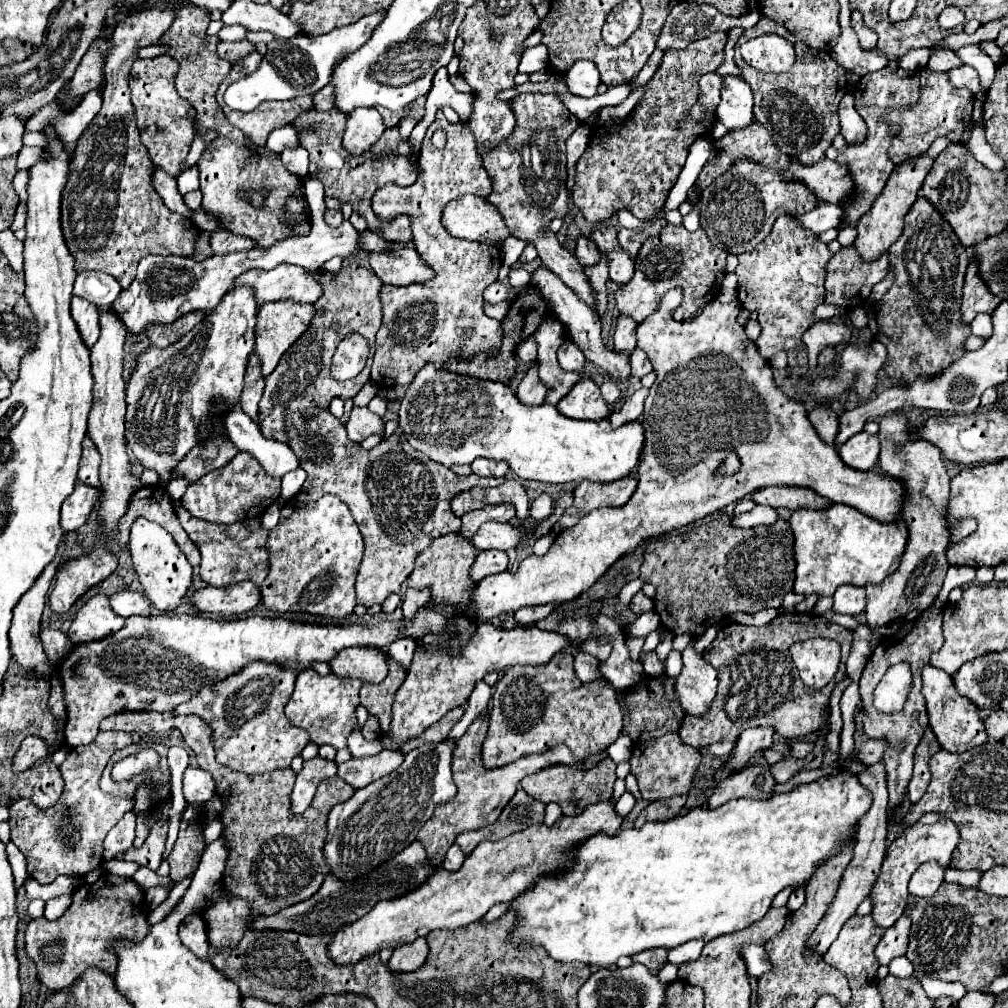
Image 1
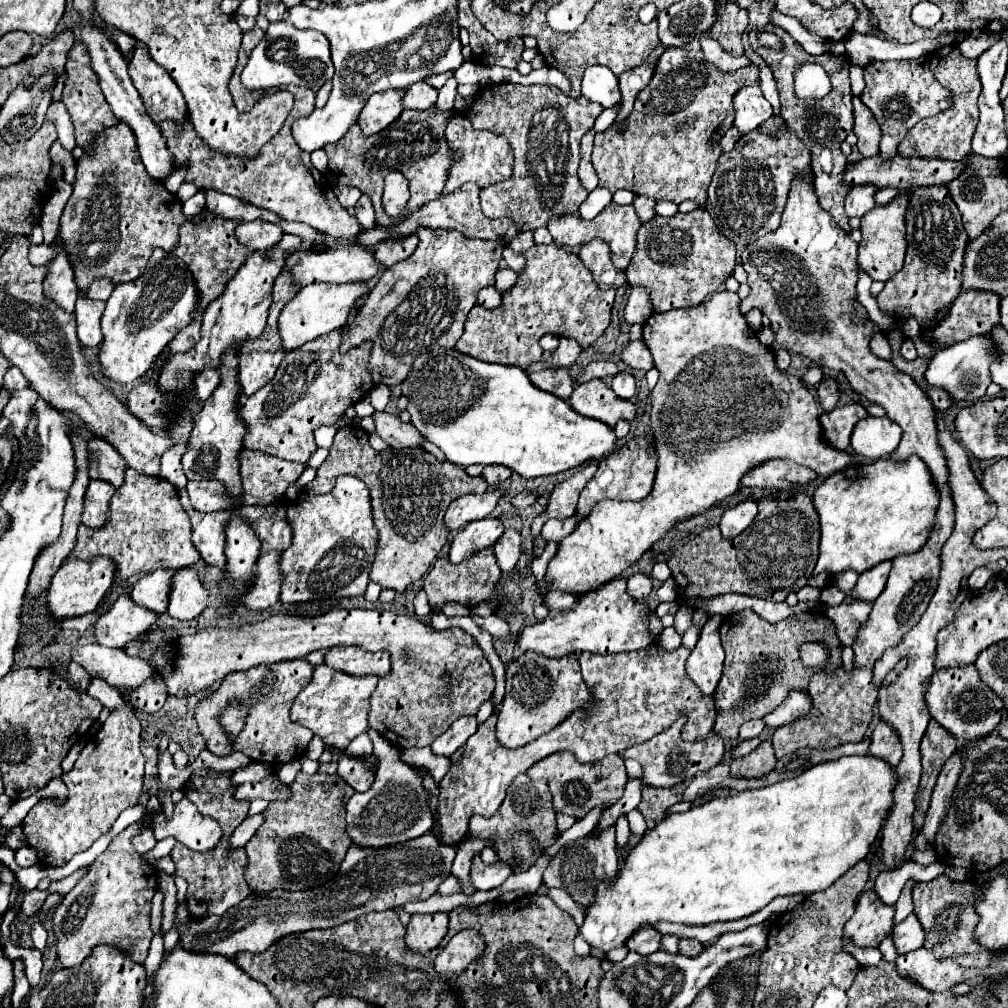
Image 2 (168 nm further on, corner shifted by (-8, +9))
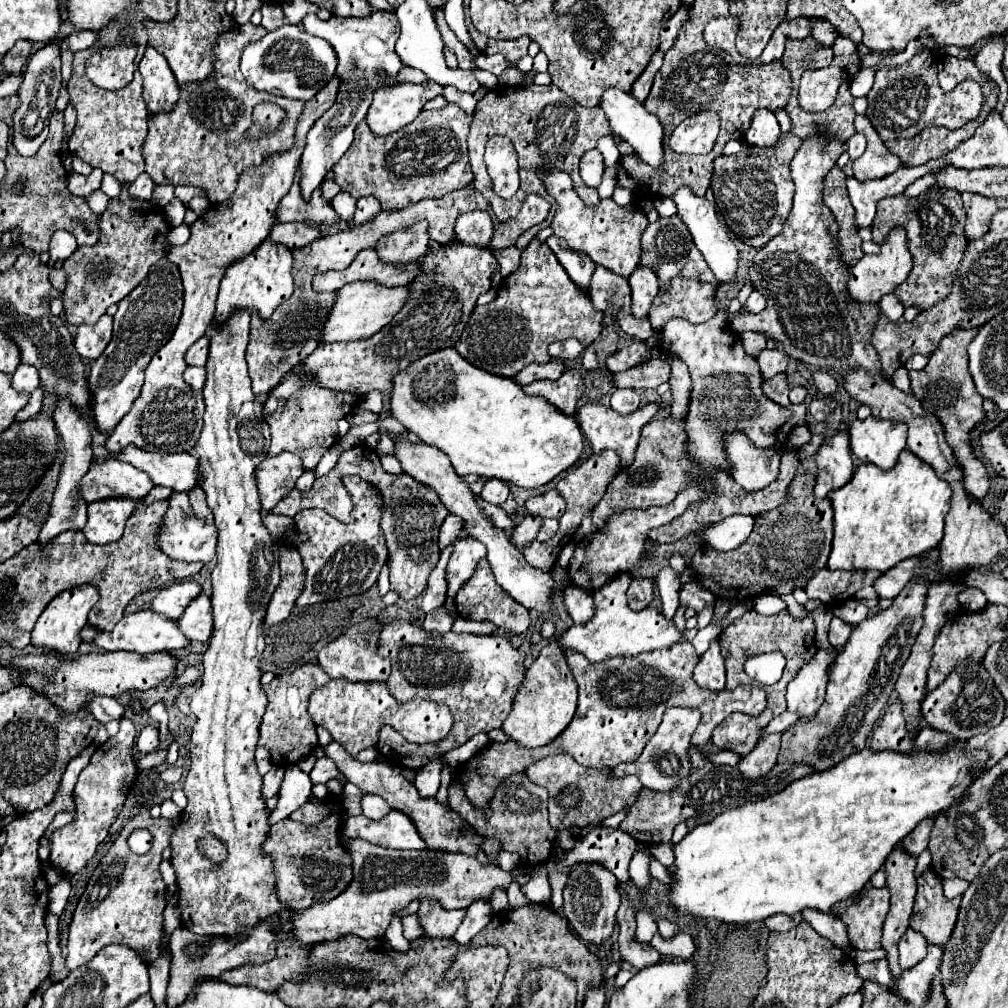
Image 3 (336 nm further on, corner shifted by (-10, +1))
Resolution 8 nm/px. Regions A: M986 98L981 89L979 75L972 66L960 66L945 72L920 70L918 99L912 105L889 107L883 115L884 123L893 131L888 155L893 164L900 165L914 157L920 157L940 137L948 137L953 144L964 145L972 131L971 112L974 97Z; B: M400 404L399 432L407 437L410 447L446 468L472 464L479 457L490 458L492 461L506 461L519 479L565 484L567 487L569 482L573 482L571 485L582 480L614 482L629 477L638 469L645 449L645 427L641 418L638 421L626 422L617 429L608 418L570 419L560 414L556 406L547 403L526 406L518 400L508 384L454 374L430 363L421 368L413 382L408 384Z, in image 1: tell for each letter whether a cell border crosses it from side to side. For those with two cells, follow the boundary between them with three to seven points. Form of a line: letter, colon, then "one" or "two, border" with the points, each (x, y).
A: two, border (947, 73), (947, 79), (952, 85), (966, 87), (975, 95)
B: one

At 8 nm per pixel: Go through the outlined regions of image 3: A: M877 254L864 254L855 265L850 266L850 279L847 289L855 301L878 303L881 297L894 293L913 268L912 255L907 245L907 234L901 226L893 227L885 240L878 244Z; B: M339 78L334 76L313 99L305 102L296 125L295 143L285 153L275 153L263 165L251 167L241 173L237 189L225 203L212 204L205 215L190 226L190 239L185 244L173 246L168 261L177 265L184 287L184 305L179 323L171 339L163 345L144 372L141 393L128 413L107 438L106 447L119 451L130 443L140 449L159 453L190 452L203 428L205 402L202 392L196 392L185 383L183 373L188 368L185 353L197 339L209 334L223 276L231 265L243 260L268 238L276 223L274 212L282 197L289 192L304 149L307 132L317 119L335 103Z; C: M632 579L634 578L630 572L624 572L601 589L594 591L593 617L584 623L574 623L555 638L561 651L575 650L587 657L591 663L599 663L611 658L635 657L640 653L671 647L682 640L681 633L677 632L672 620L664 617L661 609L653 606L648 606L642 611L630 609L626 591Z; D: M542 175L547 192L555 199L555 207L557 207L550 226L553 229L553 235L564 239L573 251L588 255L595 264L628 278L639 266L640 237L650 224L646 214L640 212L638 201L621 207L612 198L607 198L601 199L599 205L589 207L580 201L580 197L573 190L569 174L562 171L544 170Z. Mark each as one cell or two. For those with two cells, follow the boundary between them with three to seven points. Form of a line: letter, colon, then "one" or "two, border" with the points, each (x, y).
A: one
B: one
C: one
D: one

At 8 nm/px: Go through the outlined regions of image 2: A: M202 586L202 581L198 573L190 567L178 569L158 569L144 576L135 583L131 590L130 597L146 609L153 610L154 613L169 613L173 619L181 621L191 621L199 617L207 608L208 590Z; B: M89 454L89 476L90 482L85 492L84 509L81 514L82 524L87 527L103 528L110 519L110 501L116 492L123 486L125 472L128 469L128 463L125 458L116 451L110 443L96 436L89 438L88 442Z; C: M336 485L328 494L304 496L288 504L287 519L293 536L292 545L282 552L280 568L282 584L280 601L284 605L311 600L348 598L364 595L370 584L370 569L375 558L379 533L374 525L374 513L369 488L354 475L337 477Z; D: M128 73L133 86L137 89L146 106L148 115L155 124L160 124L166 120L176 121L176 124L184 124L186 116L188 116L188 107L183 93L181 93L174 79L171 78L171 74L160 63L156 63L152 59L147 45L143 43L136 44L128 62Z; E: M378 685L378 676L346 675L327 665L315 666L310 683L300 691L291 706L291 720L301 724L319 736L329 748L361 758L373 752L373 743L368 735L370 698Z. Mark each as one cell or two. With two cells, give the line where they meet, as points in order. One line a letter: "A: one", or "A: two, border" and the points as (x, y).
A: two, border (175, 571), (169, 589), (166, 611)
B: two, border (90, 480), (94, 478), (104, 480), (116, 488)
C: one
D: one
E: two, border (367, 731), (361, 732), (344, 749), (345, 752)

